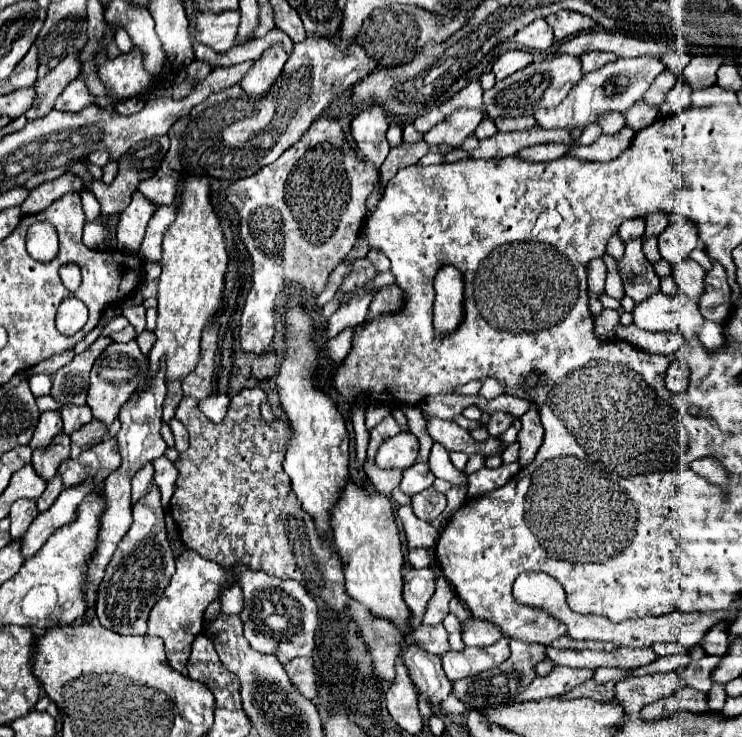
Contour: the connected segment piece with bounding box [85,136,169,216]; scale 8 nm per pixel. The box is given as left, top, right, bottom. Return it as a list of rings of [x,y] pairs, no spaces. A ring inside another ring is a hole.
[[[167,136],[151,138],[151,140],[145,140],[145,142],[141,140],[141,142],[135,144],[131,150],[127,150],[125,156],[121,156],[121,160],[117,162],[117,164],[119,164],[119,174],[117,174],[117,178],[113,180],[113,184],[105,186],[103,182],[93,182],[93,184],[85,186],[85,190],[89,190],[89,192],[99,200],[99,204],[101,204],[101,214],[105,214],[105,216],[119,216],[119,214],[129,206],[131,196],[133,196],[133,192],[137,190],[139,182],[151,178],[151,176],[157,172],[157,168],[159,168],[159,164],[161,164],[163,156],[167,154],[167,150],[169,150],[169,138],[167,138]]]

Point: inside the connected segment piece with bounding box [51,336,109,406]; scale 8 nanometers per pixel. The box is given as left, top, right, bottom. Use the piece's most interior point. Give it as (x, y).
(70, 384)

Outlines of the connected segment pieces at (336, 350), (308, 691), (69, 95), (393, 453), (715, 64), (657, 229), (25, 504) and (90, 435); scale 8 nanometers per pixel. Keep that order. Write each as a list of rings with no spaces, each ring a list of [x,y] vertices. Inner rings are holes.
[[[345,328],[343,332],[337,334],[337,338],[331,338],[327,342],[327,356],[335,362],[341,362],[347,354],[349,354],[349,348],[351,348],[351,338],[353,338],[353,330]]]
[[[295,658],[289,664],[285,664],[285,672],[291,676],[293,684],[299,692],[303,692],[305,698],[313,700],[317,698],[317,678],[313,670],[311,658]]]
[[[73,80],[73,84],[69,84],[61,96],[55,102],[55,110],[65,110],[65,112],[79,112],[85,106],[95,104],[95,96],[89,92],[85,80]]]
[[[399,432],[397,436],[385,440],[377,450],[375,462],[381,468],[409,468],[415,464],[419,452],[419,440],[411,432]]]
[[[719,54],[693,56],[683,74],[687,76],[687,80],[693,86],[693,90],[701,90],[701,88],[713,86],[717,82],[715,74],[717,74],[719,66],[721,66],[721,56]]]
[[[655,212],[655,214],[645,216],[645,222],[647,222],[647,228],[645,228],[643,238],[659,236],[665,230],[665,226],[669,224],[669,216],[665,216],[665,212]]]
[[[17,500],[13,506],[11,506],[11,514],[9,514],[9,520],[11,520],[11,540],[19,540],[29,524],[37,518],[37,504],[33,500]]]
[[[91,420],[81,430],[71,434],[71,458],[77,458],[83,450],[113,438],[119,432],[119,428],[121,428],[119,420],[115,420],[113,424],[103,424],[99,420]]]

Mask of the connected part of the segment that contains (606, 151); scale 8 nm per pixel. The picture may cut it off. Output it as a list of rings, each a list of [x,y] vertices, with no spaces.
[[[625,126],[621,128],[617,134],[601,134],[593,144],[589,146],[577,146],[577,148],[571,148],[571,156],[575,158],[581,158],[581,160],[597,160],[597,162],[607,162],[607,160],[613,160],[617,158],[625,148],[629,148],[629,144],[633,142],[633,136],[635,136],[635,130]]]

